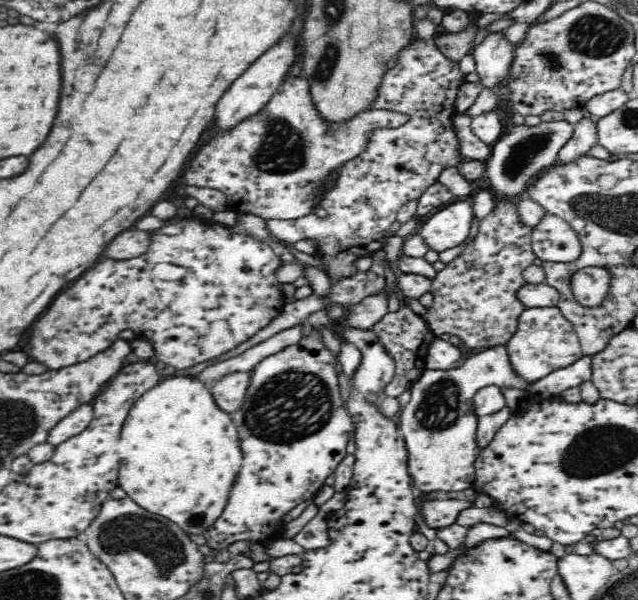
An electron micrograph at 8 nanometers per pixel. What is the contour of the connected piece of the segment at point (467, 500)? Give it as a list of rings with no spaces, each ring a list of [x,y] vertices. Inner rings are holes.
[[[474,487],[463,490],[461,499],[448,498],[446,500],[429,500],[421,505],[421,514],[425,523],[432,529],[448,527],[456,523],[462,510],[474,507],[476,497],[480,495]]]

